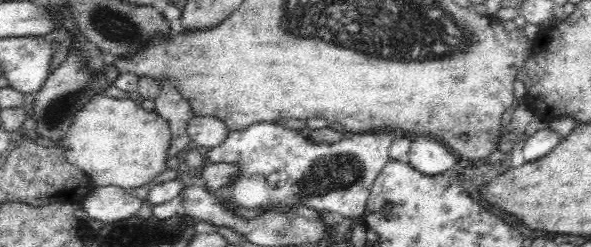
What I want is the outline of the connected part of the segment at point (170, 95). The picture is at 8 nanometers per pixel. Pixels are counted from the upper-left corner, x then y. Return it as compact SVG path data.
M170 80L161 82L160 95L155 102L155 112L170 126L170 145L166 151L166 159L176 157L180 151L191 147L188 123L196 115L194 115L191 104L178 89L170 84Z

